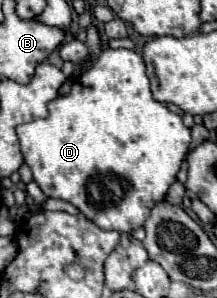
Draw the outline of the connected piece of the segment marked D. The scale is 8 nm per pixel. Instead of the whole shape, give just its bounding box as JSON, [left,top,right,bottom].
[16,49,192,233]

